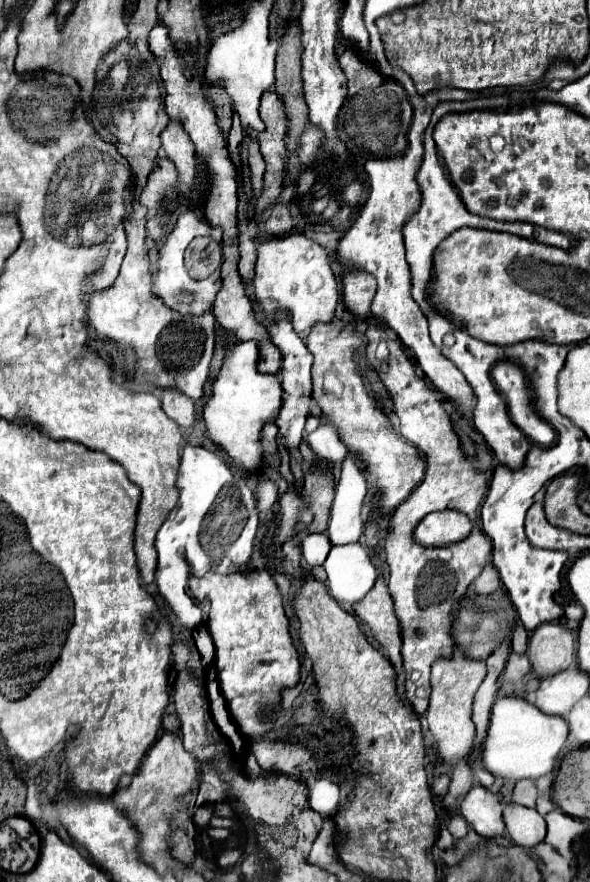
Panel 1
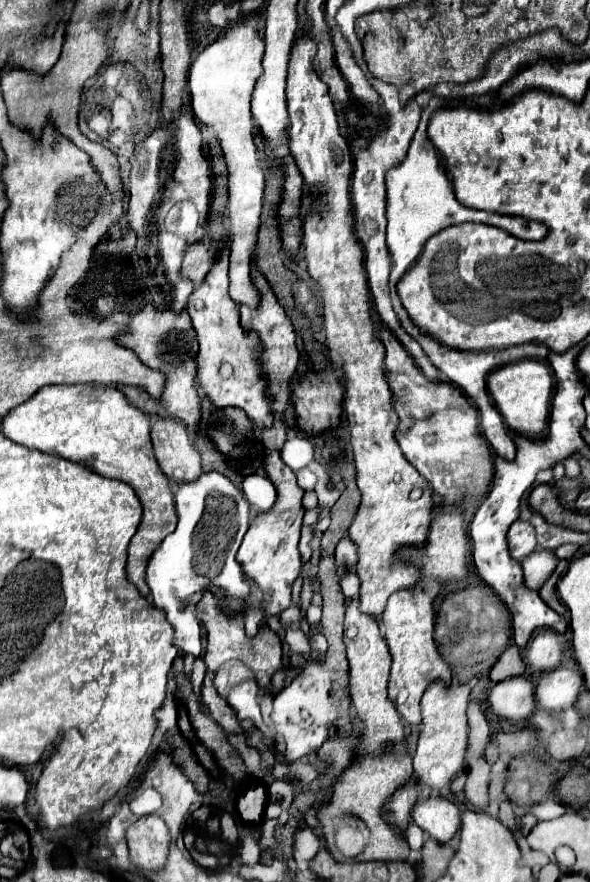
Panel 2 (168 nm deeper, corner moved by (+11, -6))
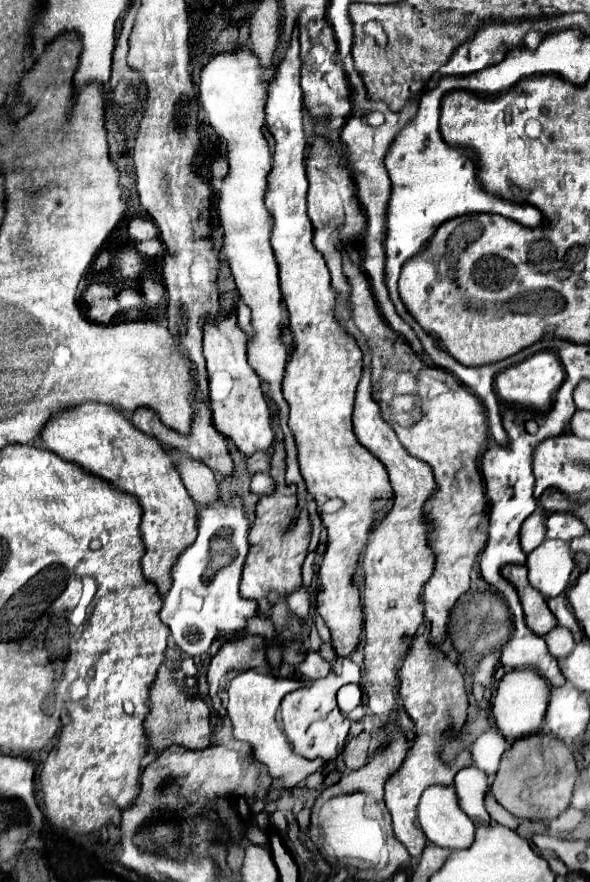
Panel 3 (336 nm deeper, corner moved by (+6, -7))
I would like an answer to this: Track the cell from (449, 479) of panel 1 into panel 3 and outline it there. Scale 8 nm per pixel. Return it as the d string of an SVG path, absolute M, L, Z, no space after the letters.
M423 624L417 632L417 638L413 638L411 648L399 670L401 702L415 724L417 738L413 740L401 768L395 774L391 774L385 784L385 804L393 816L395 836L399 842L405 844L411 856L421 856L427 842L425 834L413 824L415 808L419 804L423 790L433 784L453 784L455 774L461 768L467 768L473 764L469 750L463 750L451 762L441 760L441 744L447 738L447 734L457 734L461 730L467 718L469 702L467 702L463 672L439 648L427 644L427 638L429 638L429 632L427 632L427 626Z

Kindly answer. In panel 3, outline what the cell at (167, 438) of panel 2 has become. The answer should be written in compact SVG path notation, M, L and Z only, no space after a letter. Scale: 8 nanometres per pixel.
M169 450L169 456L173 456L173 460L179 460L179 474L181 474L181 480L189 492L189 496L201 506L209 506L209 504L215 504L219 502L219 488L217 488L217 482L215 482L215 476L213 472L197 462L197 460L191 460L187 458L183 452L179 450Z

